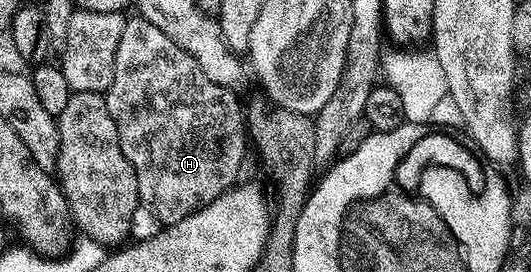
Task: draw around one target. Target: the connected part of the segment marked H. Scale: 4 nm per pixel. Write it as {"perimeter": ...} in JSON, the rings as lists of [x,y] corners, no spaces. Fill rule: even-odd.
{"perimeter":[[[141,16],[133,17],[126,18],[119,47],[116,48],[115,78],[104,93],[104,97],[108,112],[116,124],[120,148],[124,152],[124,156],[128,156],[128,160],[136,172],[141,205],[150,209],[158,217],[162,226],[170,226],[174,222],[184,220],[184,216],[192,216],[192,212],[204,208],[239,181],[238,173],[241,172],[242,161],[246,158],[246,142],[248,146],[248,123],[244,113],[244,102],[242,106],[241,100],[238,99],[241,97],[235,91],[224,88],[220,84],[212,84],[212,80],[208,80],[208,76],[204,76],[204,72],[200,72],[200,64],[196,64],[196,60],[192,60],[192,56],[188,56],[188,52],[184,52],[184,48],[180,48],[172,40],[168,40],[168,36],[164,36],[164,32],[160,32],[160,28],[156,28],[156,24],[152,24]]]}

